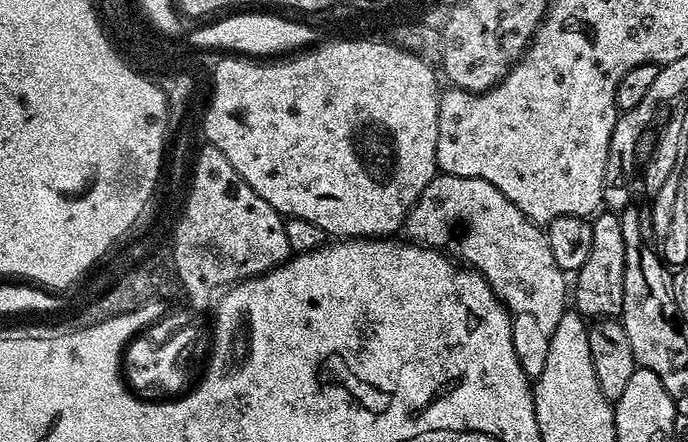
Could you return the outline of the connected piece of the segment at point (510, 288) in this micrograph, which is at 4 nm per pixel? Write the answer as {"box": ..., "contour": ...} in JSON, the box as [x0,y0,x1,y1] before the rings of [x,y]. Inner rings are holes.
{"box":[406,174,570,378],"contour":[[[437,174],[422,190],[418,202],[408,211],[406,217],[407,239],[414,244],[423,244],[425,248],[443,250],[447,255],[463,262],[467,267],[475,268],[485,278],[500,303],[515,314],[512,323],[512,337],[515,352],[519,355],[520,364],[530,378],[540,376],[545,364],[546,354],[553,337],[554,329],[558,326],[558,318],[570,304],[570,284],[566,281],[566,274],[554,262],[554,254],[550,254],[550,242],[547,231],[541,225],[534,223],[498,186],[486,182],[482,178],[462,178],[461,176],[445,176]],[[532,312],[536,320],[523,320],[521,314]]]}

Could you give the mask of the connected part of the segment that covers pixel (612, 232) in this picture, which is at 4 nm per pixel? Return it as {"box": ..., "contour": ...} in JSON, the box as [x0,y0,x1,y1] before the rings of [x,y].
{"box":[574,215,626,318],"contour":[[[597,215],[591,221],[594,230],[593,245],[590,246],[586,263],[574,276],[574,308],[585,318],[616,318],[624,311],[626,238],[622,238],[619,215],[607,215]]]}

